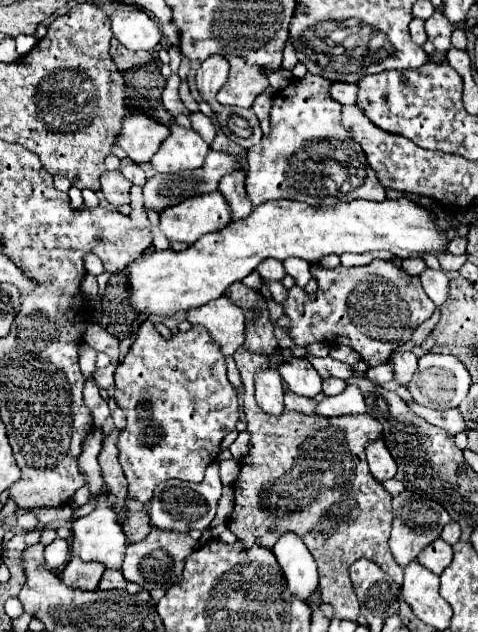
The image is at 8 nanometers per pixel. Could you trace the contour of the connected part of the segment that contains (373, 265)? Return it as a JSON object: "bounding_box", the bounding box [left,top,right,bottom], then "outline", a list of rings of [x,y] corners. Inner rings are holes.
{"bounding_box":[282,260,436,366],"outline":[[[372,260],[366,266],[336,266],[332,270],[312,264],[310,274],[318,282],[316,292],[306,294],[294,286],[282,302],[284,314],[290,318],[286,326],[290,338],[296,346],[308,346],[312,342],[346,344],[356,350],[368,366],[386,364],[398,348],[398,342],[386,342],[386,332],[392,332],[390,320],[416,320],[420,324],[428,320],[436,308],[426,296],[420,278],[410,276],[394,262]]]}

